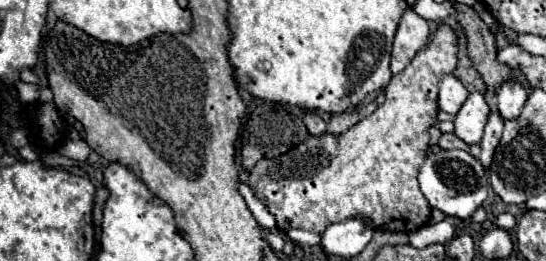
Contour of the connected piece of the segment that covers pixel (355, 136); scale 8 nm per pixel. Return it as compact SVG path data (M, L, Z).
M440 25L428 45L416 53L408 67L394 75L384 89L384 103L376 111L364 117L360 123L350 127L346 133L332 135L308 135L306 141L290 149L276 159L260 159L250 173L250 187L256 197L262 199L270 213L274 213L280 231L306 229L322 235L328 223L340 223L348 217L362 217L374 229L380 231L402 231L412 233L430 221L430 203L418 189L418 171L426 161L430 127L438 127L438 85L456 69L458 61L458 35L452 27Z

